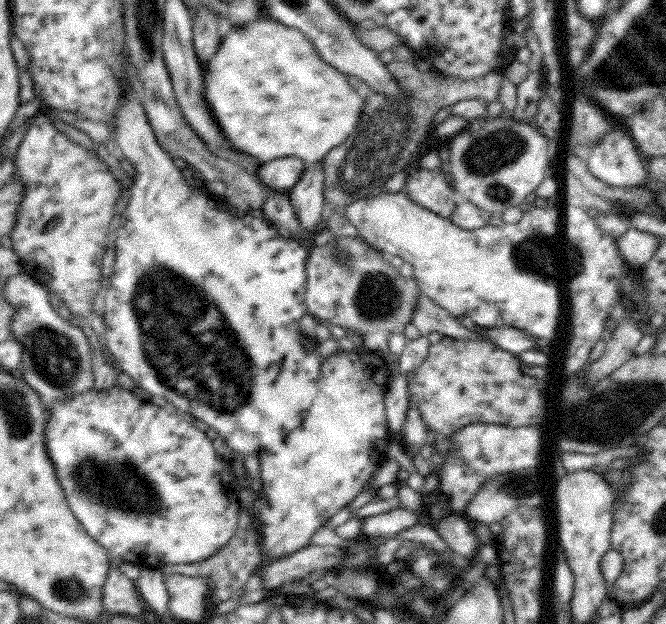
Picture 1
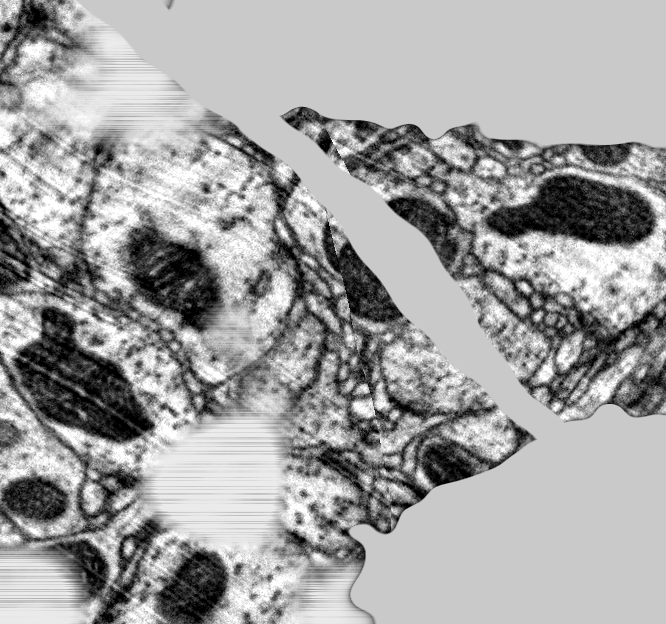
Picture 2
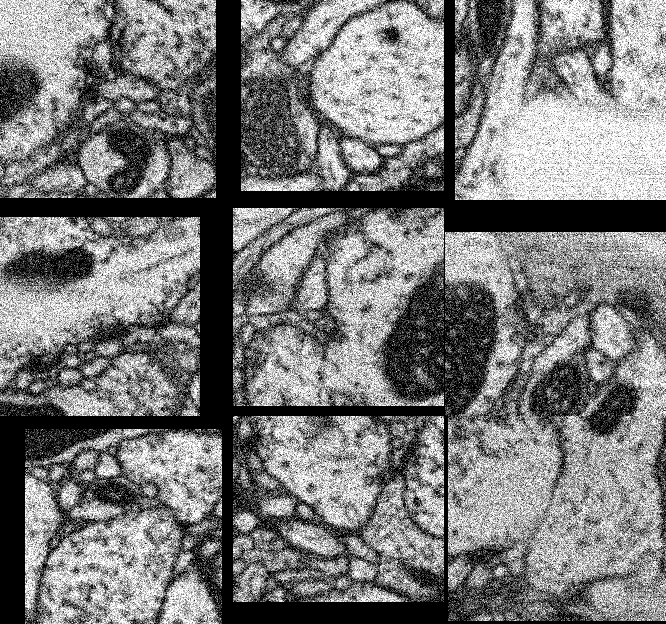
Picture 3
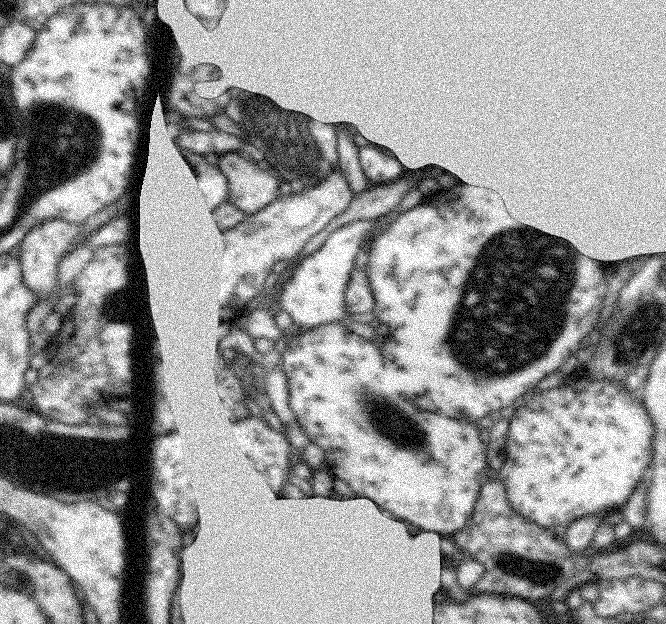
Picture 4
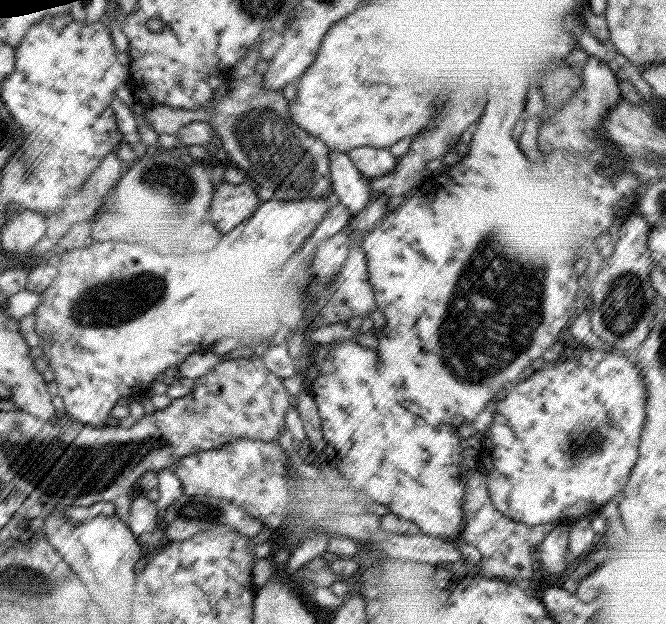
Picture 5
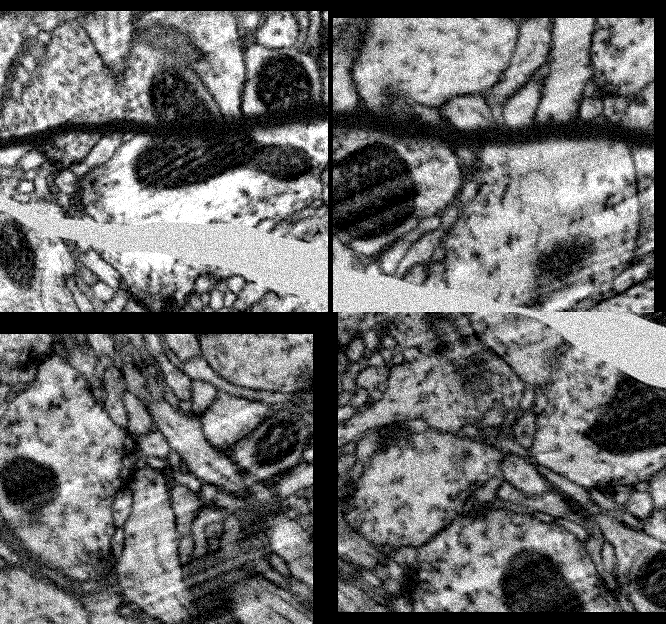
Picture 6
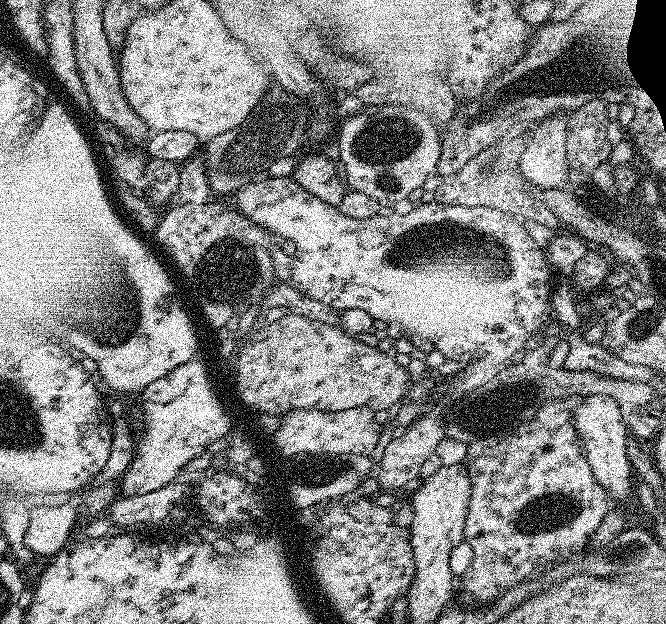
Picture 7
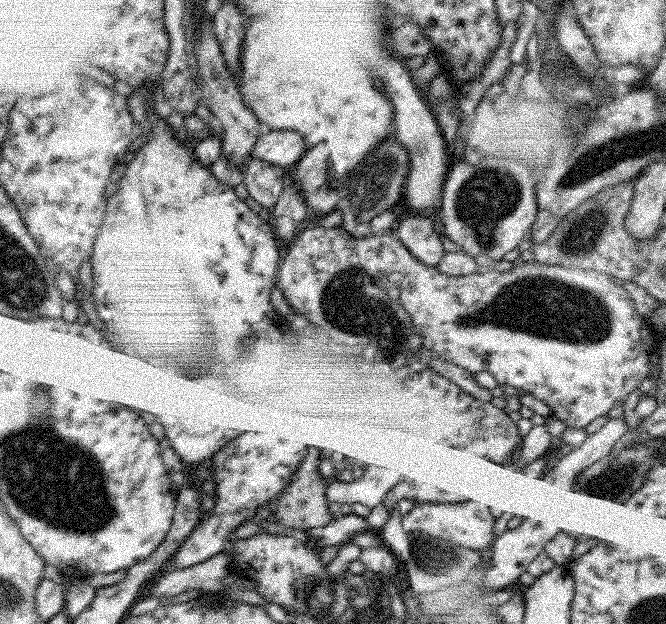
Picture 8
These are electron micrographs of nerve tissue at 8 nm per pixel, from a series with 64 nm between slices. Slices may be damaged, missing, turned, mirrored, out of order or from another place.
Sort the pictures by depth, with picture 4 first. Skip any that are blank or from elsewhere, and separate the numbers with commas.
4, 3, 5, 1, 7, 8, 2, 6

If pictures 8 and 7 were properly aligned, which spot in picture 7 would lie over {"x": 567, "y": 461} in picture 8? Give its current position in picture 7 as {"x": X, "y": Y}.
{"x": 450, "y": 394}

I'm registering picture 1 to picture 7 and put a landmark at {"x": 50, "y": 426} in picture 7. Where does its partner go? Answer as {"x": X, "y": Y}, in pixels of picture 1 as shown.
{"x": 179, "y": 498}

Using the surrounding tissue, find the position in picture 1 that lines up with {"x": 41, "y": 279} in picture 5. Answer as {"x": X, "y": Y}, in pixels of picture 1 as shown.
{"x": 603, "y": 223}

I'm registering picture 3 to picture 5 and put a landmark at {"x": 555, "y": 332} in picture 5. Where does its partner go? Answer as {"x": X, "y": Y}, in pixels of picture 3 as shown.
{"x": 487, "y": 402}

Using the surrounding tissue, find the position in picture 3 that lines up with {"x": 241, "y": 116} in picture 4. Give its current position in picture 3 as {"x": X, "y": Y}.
{"x": 198, "y": 103}

